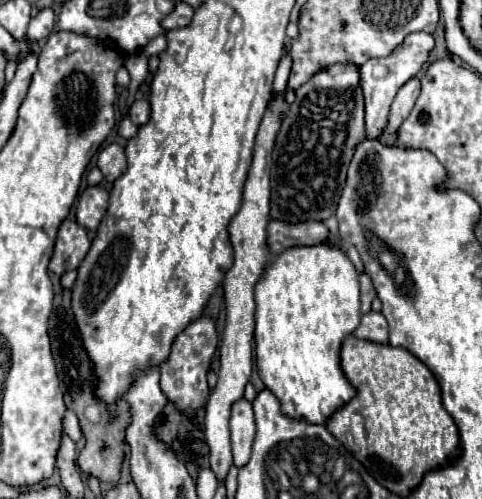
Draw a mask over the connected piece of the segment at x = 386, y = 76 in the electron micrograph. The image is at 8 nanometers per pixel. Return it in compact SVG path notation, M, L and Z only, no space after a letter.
M419 31L413 35L407 35L405 41L387 57L381 59L369 59L365 65L359 67L359 77L361 77L361 89L365 95L365 129L367 129L367 137L377 137L381 133L381 129L387 123L387 115L389 115L389 107L397 95L397 91L403 87L403 83L407 83L411 77L415 77L421 67L425 65L431 49L435 47L435 39L433 35Z

